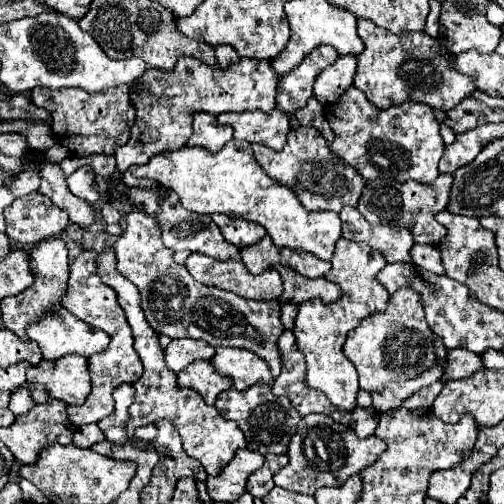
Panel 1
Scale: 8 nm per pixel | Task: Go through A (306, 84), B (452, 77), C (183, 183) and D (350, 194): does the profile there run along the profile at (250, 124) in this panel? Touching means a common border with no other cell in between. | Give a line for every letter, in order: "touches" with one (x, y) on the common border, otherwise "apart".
A: touches (282, 110)
B: apart
C: touches (242, 139)
D: touches (269, 146)

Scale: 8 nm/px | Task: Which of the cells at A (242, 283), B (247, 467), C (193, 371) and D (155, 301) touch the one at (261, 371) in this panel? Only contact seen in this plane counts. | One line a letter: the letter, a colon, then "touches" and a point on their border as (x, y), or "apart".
A: apart
B: apart
C: touches (220, 374)
D: touches (251, 352)

